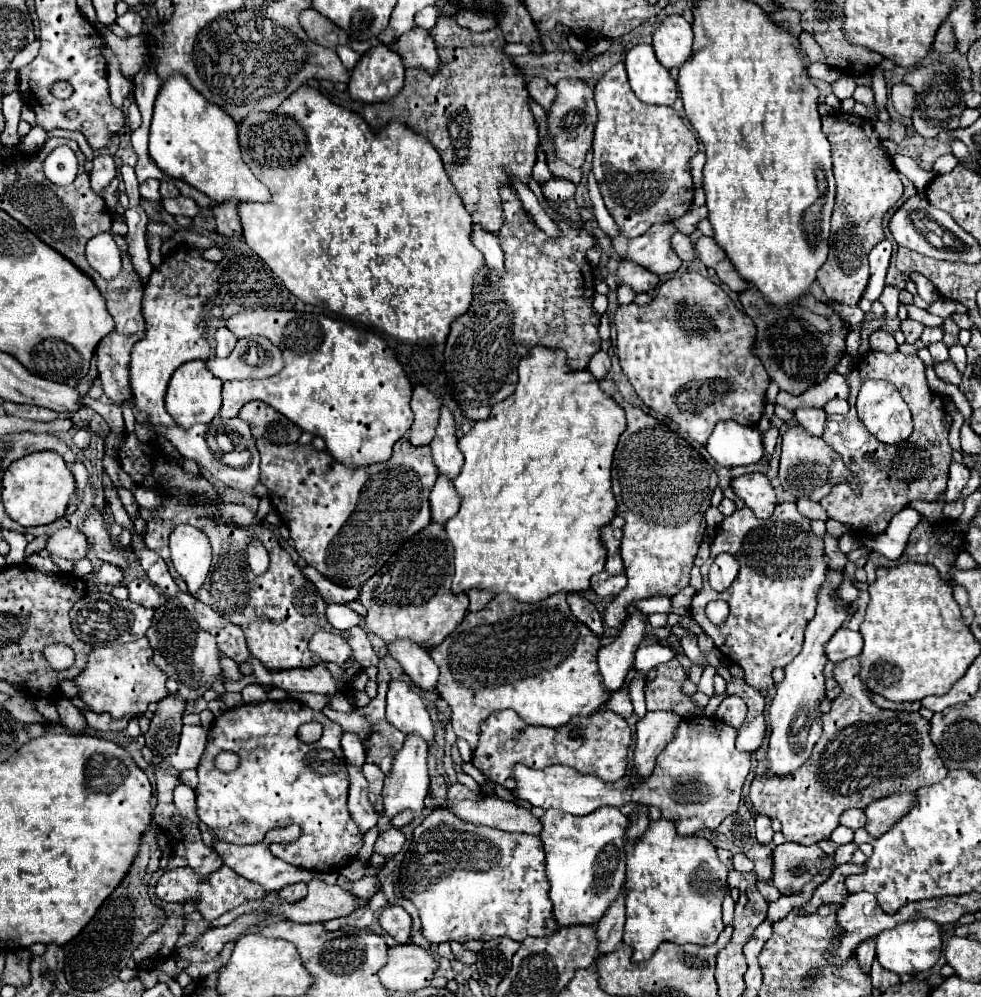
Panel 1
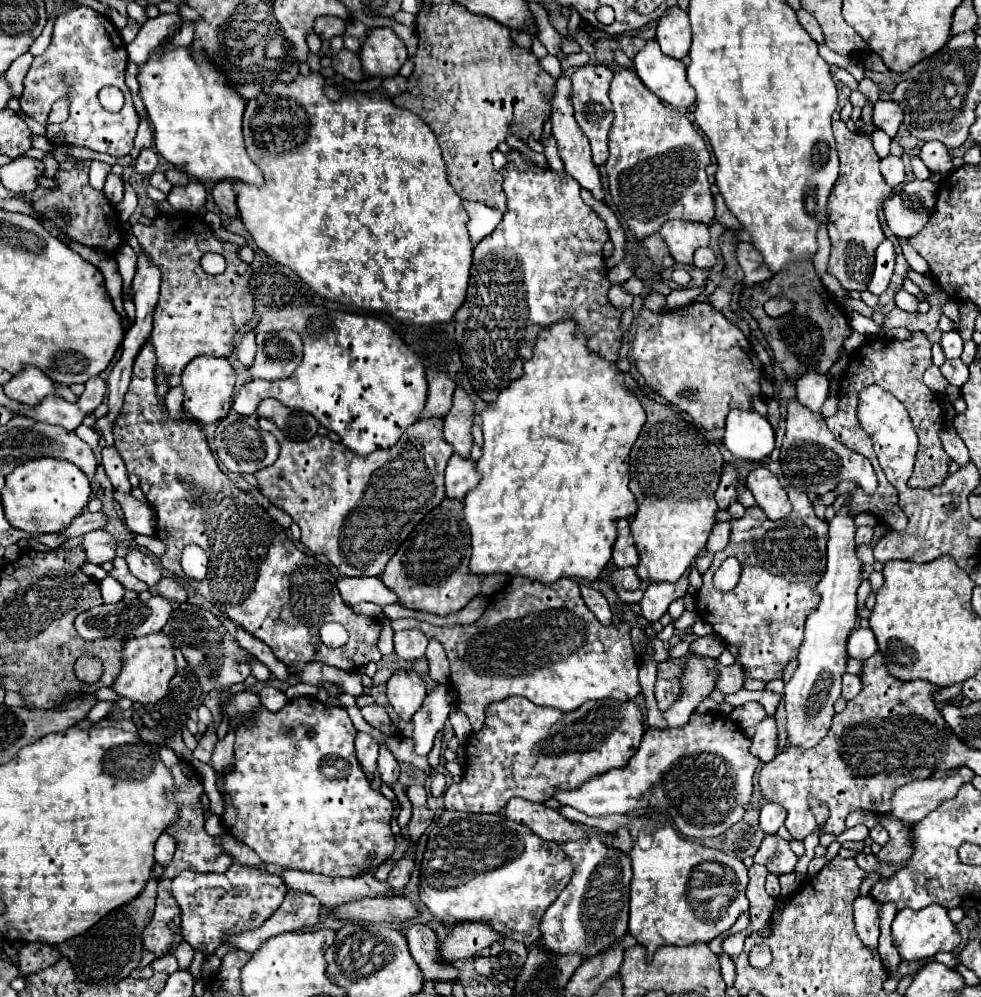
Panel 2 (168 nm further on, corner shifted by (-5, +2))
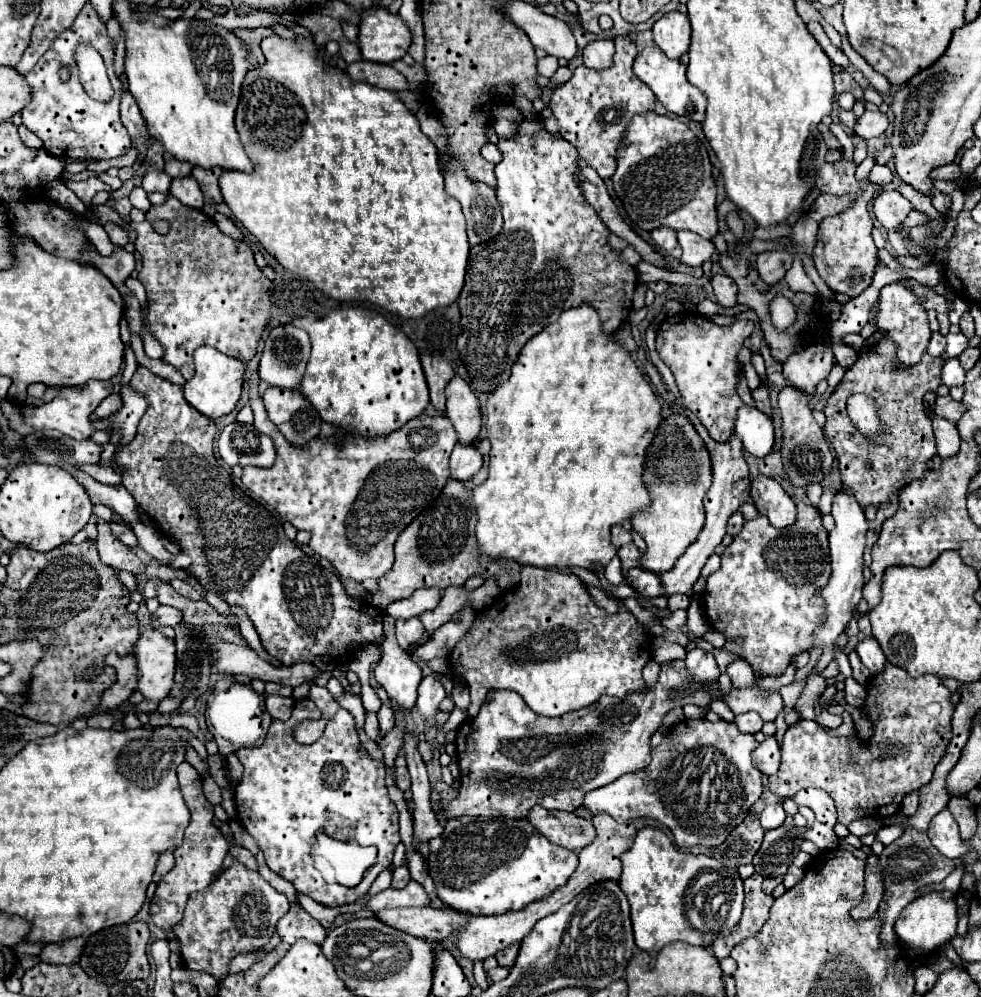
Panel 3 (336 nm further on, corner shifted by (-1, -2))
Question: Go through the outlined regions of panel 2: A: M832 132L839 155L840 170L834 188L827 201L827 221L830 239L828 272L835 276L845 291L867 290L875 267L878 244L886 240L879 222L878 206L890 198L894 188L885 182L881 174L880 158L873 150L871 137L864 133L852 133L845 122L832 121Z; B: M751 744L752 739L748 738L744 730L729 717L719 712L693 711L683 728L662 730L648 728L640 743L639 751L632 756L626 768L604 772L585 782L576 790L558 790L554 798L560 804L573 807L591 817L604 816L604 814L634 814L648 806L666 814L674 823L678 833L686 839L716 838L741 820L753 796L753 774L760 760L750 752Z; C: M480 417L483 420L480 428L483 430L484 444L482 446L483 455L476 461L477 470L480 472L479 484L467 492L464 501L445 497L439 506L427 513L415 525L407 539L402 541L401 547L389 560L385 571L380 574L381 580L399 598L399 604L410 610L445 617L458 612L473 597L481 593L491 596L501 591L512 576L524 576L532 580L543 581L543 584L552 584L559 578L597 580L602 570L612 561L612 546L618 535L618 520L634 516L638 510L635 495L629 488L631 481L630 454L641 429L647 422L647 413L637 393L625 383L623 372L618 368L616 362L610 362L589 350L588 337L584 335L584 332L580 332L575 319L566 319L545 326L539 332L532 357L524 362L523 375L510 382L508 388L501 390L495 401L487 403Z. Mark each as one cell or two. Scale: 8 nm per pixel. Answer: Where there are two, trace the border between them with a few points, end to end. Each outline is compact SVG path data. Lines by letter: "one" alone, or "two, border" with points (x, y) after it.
A: one
B: one
C: two, border (464, 501), (463, 519), (471, 544), (469, 569), (476, 574), (506, 572), (510, 576)

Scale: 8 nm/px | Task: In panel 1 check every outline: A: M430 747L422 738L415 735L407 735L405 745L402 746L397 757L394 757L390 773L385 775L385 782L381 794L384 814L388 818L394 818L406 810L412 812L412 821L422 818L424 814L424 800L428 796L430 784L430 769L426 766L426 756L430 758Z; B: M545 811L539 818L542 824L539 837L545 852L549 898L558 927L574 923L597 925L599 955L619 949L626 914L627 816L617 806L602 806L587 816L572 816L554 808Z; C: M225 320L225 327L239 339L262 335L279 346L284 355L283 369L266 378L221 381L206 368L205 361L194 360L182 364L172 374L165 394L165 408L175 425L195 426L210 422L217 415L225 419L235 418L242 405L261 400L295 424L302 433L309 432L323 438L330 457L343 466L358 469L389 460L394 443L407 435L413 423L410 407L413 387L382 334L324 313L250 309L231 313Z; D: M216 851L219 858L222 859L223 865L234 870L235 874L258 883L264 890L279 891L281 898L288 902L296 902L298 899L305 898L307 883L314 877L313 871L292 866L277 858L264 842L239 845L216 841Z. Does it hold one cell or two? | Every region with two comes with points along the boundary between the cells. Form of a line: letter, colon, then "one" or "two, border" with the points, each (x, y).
A: one
B: two, border (623, 890), (615, 896), (599, 918), (597, 924)
C: two, border (223, 381), (220, 393), (222, 401), (218, 411), (219, 414)
D: two, border (306, 883), (303, 881), (289, 883), (279, 891)

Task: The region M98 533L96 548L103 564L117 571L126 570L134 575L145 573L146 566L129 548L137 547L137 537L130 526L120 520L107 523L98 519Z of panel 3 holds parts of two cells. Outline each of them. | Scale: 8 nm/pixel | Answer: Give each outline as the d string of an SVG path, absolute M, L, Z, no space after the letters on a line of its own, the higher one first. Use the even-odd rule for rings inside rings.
M98 519L98 533L96 548L103 564L107 564L117 571L126 570L134 575L145 573L146 566L142 564L140 558L111 533L105 520Z
M118 520L116 522L108 522L111 533L125 544L127 547L137 547L137 537L135 537L135 533L131 530L130 526L122 523L122 521Z

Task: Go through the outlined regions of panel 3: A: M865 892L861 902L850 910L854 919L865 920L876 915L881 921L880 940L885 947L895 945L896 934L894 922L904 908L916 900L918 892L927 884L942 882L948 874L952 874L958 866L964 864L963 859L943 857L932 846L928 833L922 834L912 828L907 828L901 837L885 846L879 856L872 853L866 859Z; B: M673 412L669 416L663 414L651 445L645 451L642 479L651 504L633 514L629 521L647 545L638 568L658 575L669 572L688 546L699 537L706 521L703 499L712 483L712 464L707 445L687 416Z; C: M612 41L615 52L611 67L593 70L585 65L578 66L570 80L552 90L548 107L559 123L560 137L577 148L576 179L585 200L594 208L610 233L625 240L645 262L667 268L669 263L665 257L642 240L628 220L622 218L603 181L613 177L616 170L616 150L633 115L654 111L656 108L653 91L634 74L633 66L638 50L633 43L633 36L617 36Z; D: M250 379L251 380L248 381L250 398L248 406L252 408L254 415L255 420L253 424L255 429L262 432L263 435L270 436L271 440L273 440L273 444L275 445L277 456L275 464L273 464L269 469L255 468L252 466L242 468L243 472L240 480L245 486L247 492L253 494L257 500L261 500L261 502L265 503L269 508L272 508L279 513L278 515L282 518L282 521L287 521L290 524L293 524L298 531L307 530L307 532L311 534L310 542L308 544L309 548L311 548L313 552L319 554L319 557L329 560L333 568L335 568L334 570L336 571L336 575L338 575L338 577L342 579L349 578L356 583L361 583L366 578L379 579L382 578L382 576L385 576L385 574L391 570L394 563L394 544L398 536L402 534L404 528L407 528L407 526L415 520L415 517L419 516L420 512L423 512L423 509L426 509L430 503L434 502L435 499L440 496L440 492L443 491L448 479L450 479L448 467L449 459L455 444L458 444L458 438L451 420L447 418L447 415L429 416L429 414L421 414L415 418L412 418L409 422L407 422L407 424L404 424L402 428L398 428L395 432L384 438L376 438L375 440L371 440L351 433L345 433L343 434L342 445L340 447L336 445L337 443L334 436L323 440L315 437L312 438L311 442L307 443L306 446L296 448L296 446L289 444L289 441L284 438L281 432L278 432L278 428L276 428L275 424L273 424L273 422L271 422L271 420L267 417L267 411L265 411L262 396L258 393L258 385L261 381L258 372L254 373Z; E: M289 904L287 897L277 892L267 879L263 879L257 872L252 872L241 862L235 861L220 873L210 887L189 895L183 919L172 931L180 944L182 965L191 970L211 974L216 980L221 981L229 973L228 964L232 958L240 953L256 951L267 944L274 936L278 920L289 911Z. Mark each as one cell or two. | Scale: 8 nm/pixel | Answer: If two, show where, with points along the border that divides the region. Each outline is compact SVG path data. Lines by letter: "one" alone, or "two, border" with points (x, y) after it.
A: two, border (878, 856), (875, 868), (882, 878), (883, 894), (876, 914)
B: one
C: two, border (578, 155), (592, 167), (603, 179)
D: one
E: one

